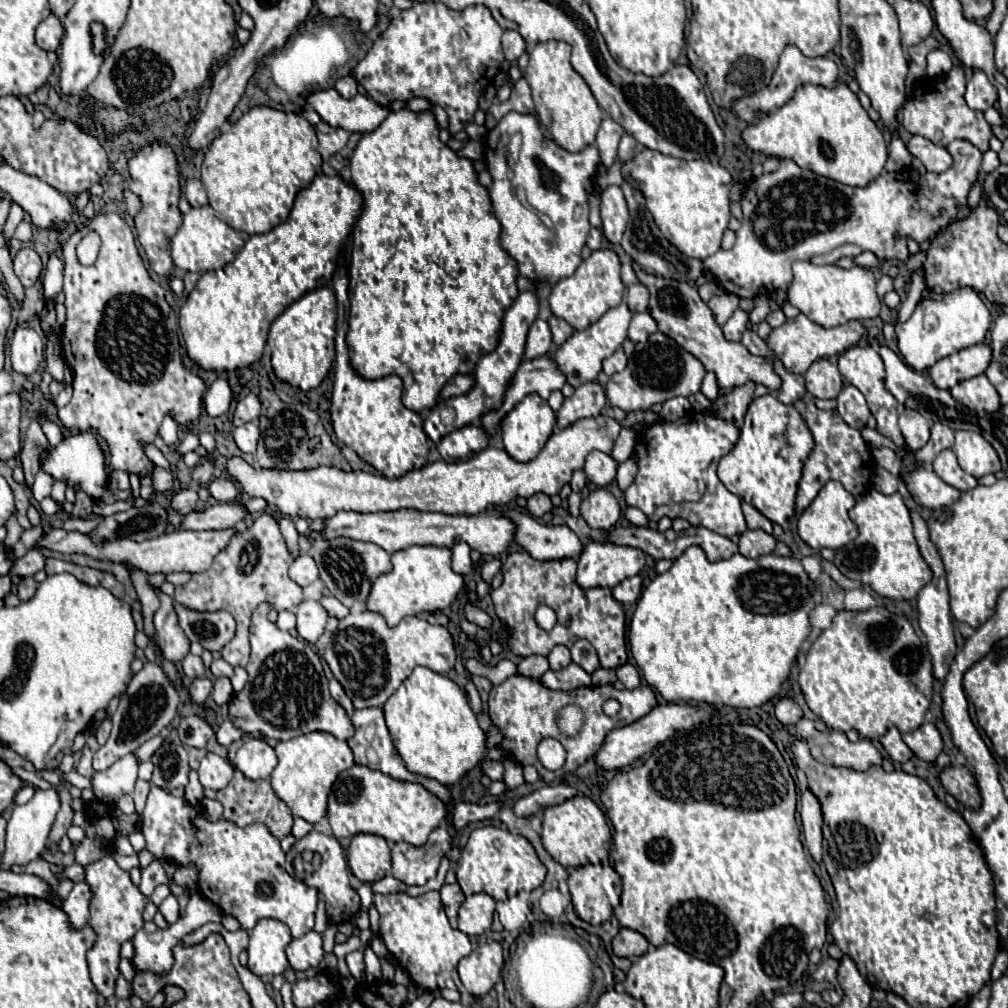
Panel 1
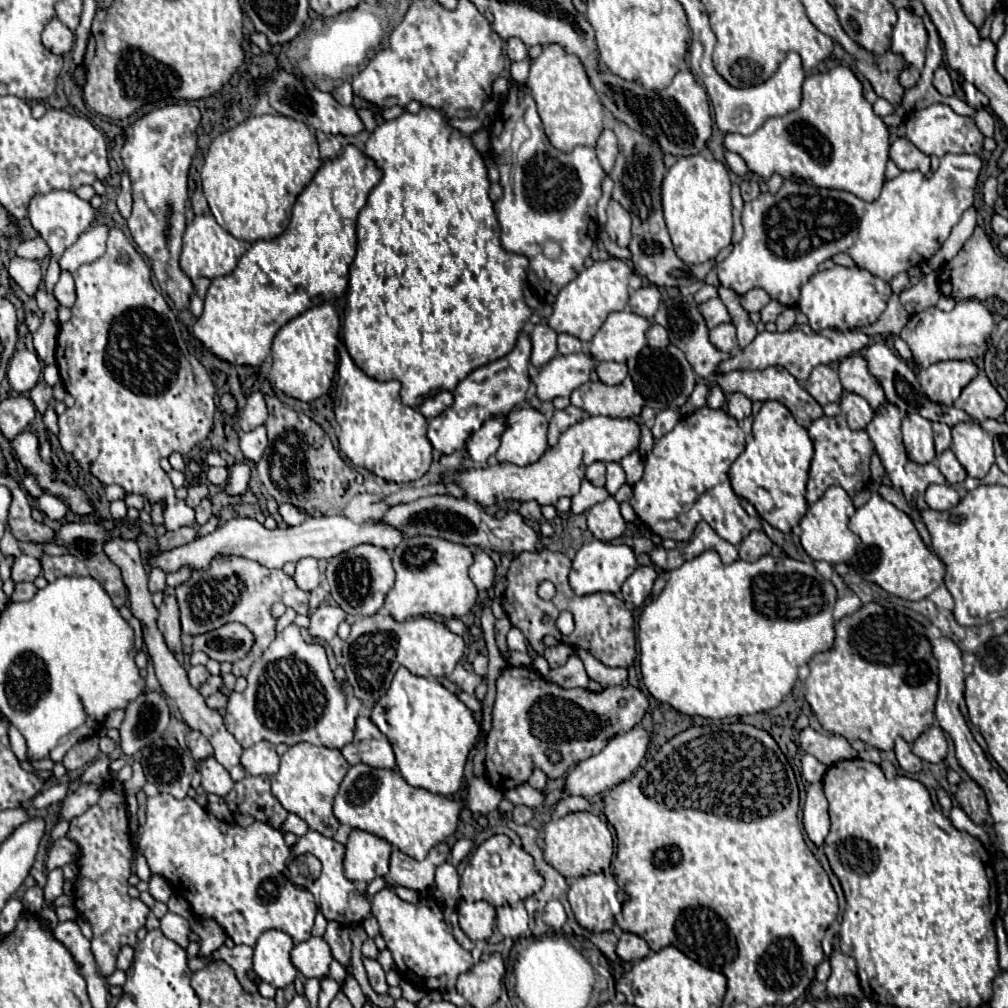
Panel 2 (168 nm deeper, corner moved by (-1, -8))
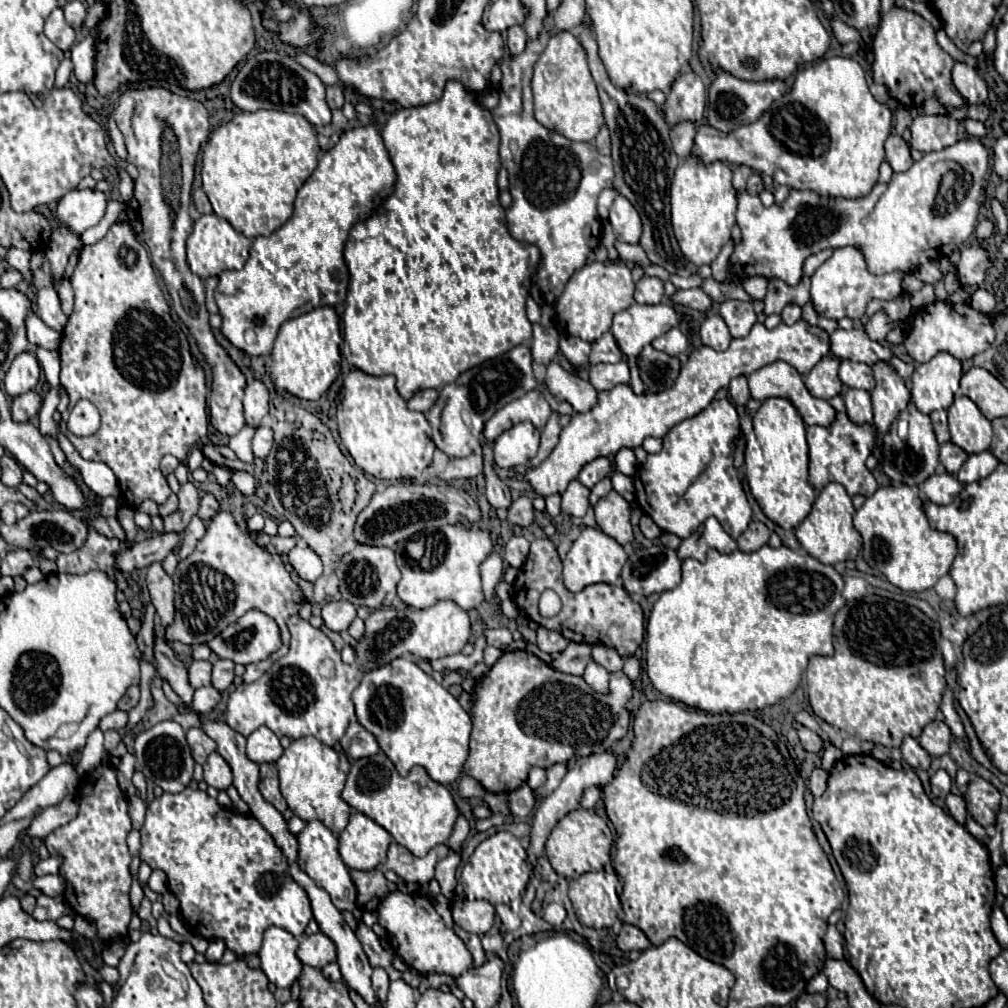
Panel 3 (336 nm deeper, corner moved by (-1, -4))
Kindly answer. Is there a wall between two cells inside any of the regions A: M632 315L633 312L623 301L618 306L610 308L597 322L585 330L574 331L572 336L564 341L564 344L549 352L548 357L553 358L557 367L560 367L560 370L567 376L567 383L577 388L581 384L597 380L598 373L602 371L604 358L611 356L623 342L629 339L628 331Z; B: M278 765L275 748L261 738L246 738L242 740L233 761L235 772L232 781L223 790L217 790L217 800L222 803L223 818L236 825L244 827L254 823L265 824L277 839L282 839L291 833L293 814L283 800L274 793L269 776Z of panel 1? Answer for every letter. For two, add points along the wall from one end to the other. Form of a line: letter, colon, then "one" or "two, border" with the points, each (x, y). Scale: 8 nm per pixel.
A: one
B: two, border (235, 769), (239, 769), (250, 779), (268, 779)

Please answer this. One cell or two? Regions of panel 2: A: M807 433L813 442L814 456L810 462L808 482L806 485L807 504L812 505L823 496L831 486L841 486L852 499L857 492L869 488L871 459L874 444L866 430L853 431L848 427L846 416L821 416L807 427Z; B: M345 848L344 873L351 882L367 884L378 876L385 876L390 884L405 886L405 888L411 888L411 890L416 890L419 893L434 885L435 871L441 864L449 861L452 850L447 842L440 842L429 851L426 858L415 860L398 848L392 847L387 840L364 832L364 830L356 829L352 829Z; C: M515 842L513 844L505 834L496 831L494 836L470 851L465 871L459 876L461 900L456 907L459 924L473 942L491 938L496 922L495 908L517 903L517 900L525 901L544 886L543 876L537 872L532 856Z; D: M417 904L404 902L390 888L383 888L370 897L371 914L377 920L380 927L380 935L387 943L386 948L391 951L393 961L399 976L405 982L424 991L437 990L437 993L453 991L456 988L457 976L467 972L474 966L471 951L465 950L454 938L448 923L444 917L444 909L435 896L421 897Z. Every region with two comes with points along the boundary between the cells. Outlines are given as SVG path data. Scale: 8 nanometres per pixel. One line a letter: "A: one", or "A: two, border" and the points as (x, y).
A: one
B: two, border (392, 847), (389, 862), (387, 877)
C: two, border (461, 900), (469, 902), (482, 899), (495, 907)
D: one

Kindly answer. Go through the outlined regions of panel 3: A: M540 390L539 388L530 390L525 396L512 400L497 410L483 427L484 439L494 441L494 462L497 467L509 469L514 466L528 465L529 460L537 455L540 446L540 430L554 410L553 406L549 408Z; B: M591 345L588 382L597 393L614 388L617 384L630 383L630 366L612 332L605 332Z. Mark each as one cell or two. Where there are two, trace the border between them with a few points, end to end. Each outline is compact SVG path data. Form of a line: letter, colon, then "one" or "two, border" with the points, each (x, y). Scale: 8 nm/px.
A: two, border (539, 430), (528, 421), (519, 421), (493, 440)
B: two, border (624, 359), (614, 363), (594, 363), (588, 367)

